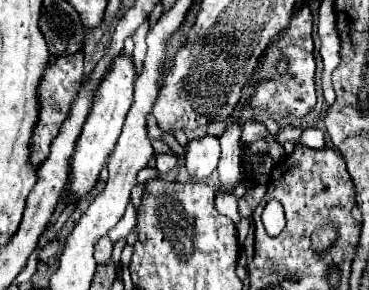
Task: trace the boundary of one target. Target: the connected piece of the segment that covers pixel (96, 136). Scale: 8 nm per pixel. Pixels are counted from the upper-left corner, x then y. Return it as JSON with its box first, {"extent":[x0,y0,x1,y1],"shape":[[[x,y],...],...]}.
{"extent":[65,56,135,204],"shape":[[[119,56],[115,58],[113,66],[109,68],[109,74],[103,78],[101,86],[97,88],[95,92],[95,98],[93,98],[93,108],[83,124],[83,130],[81,130],[81,136],[75,144],[75,152],[71,156],[71,162],[69,162],[69,192],[67,192],[67,202],[65,204],[71,204],[73,200],[81,200],[85,198],[97,184],[99,180],[99,172],[101,168],[105,166],[109,154],[113,152],[113,146],[121,134],[121,128],[123,128],[123,122],[125,122],[125,116],[131,108],[131,102],[133,102],[133,84],[135,84],[135,68],[133,68],[133,60],[127,58],[127,56]]]}

